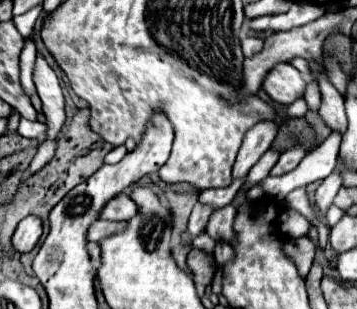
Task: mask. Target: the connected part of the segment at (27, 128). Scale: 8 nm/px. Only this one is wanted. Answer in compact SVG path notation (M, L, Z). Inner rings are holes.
M21 117L21 123L19 123L19 129L17 129L23 137L35 137L35 139L43 139L43 135L47 133L47 125L45 123L39 123L39 121L27 121Z

